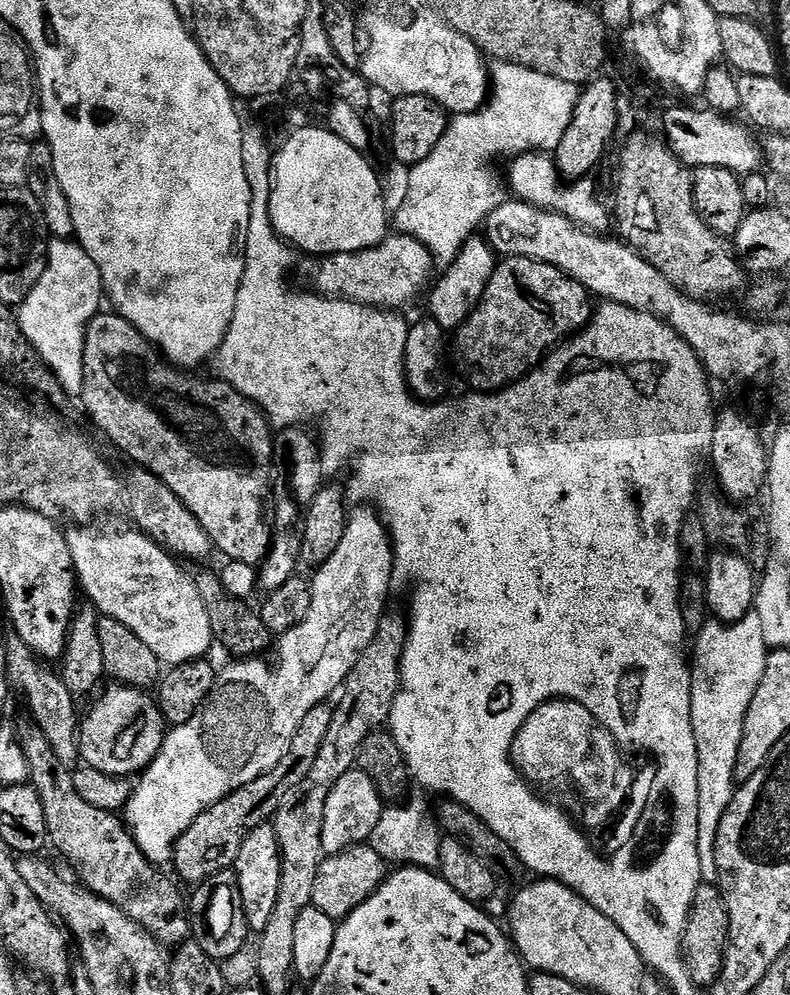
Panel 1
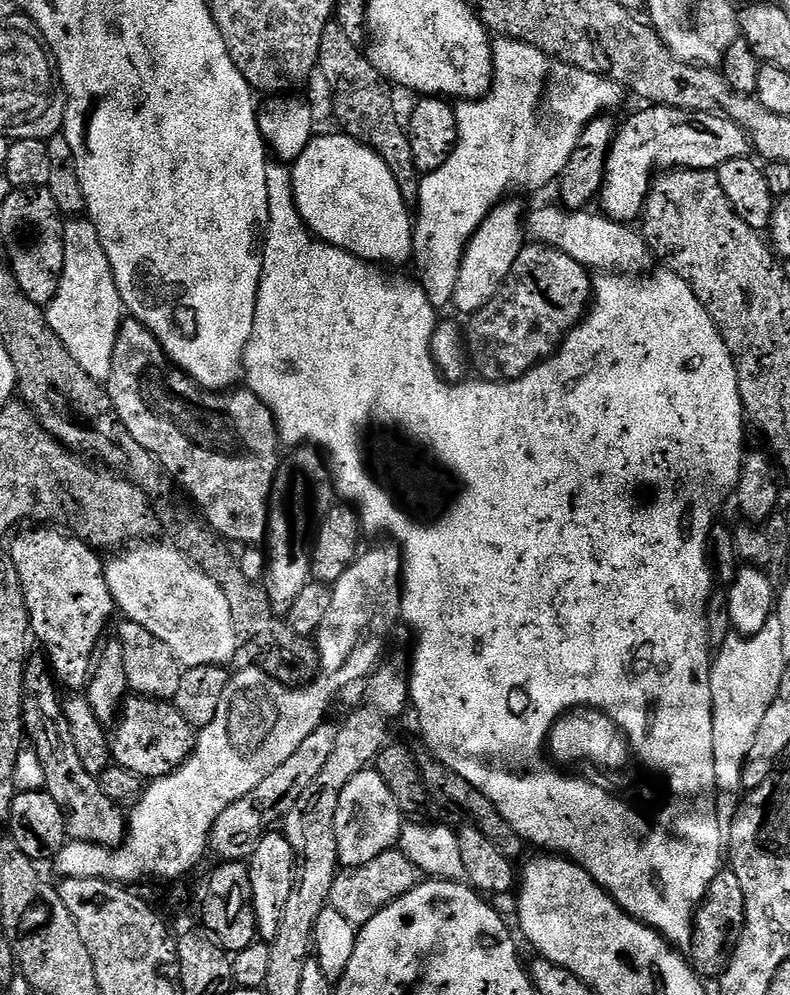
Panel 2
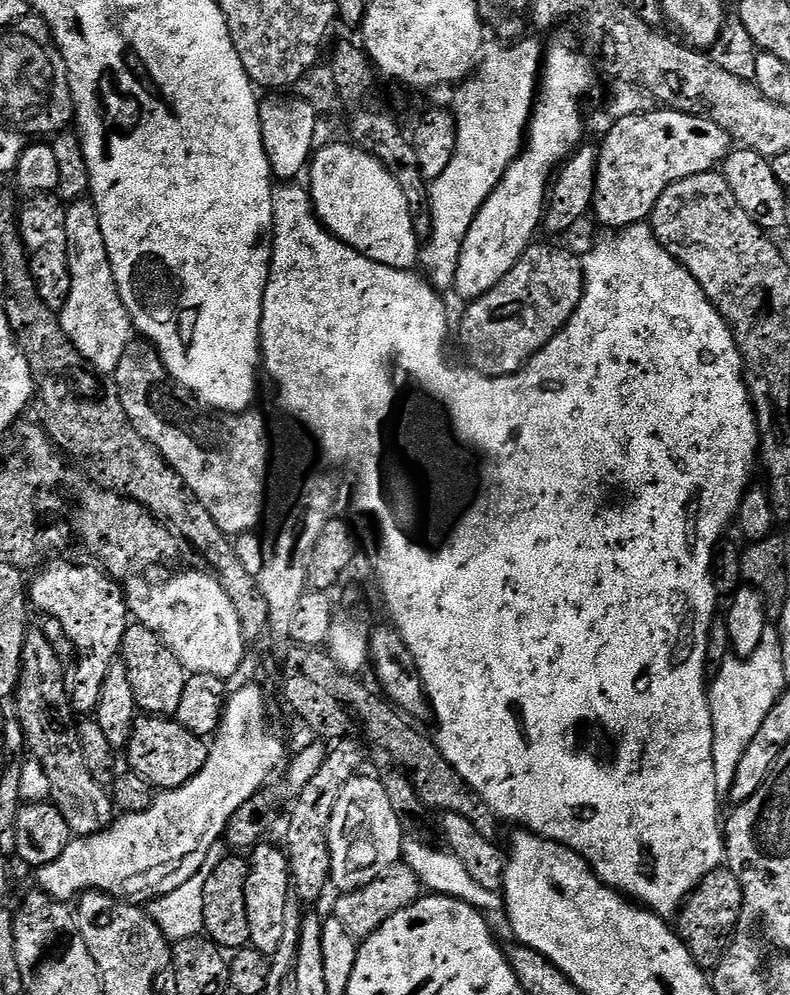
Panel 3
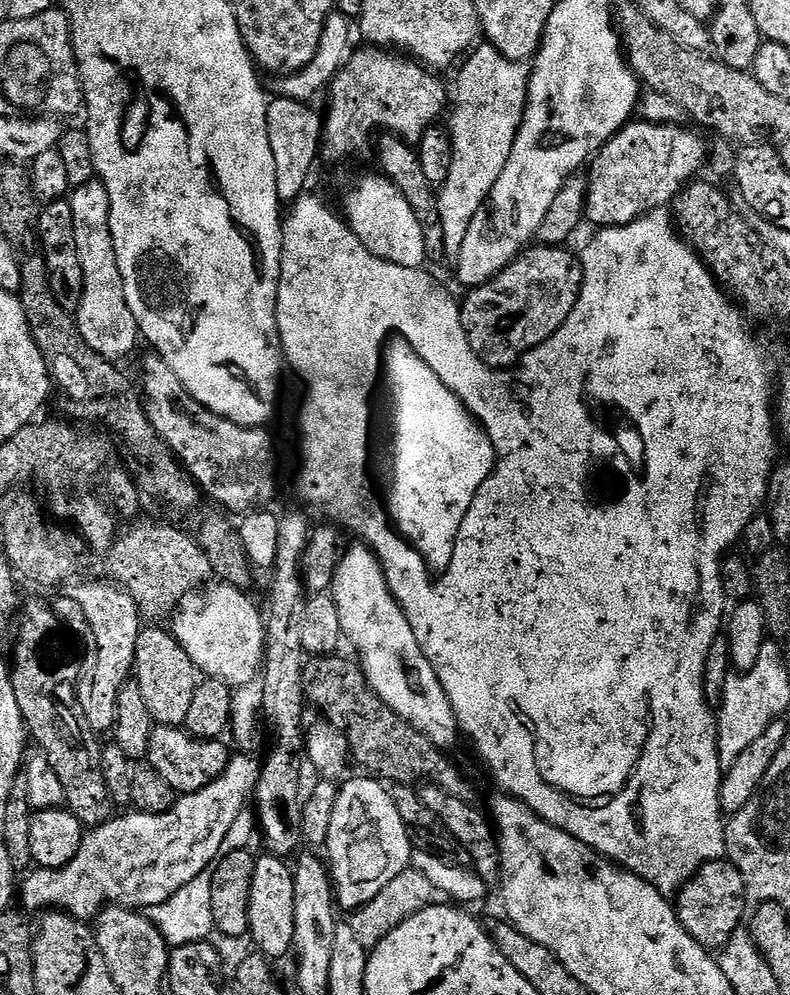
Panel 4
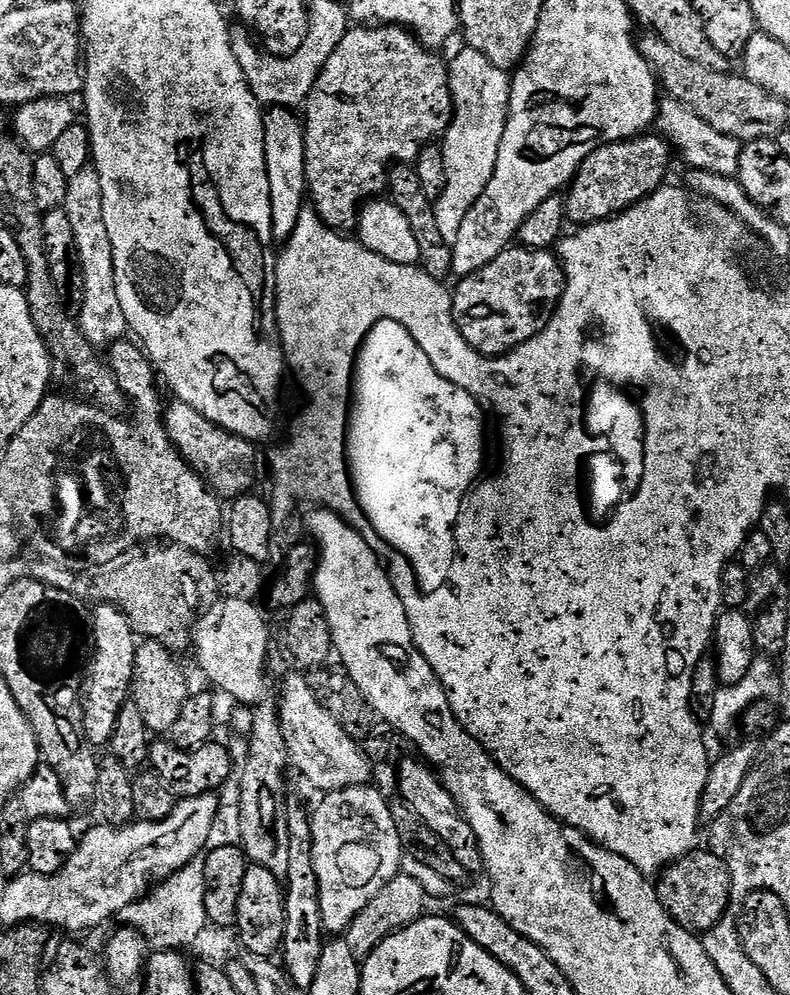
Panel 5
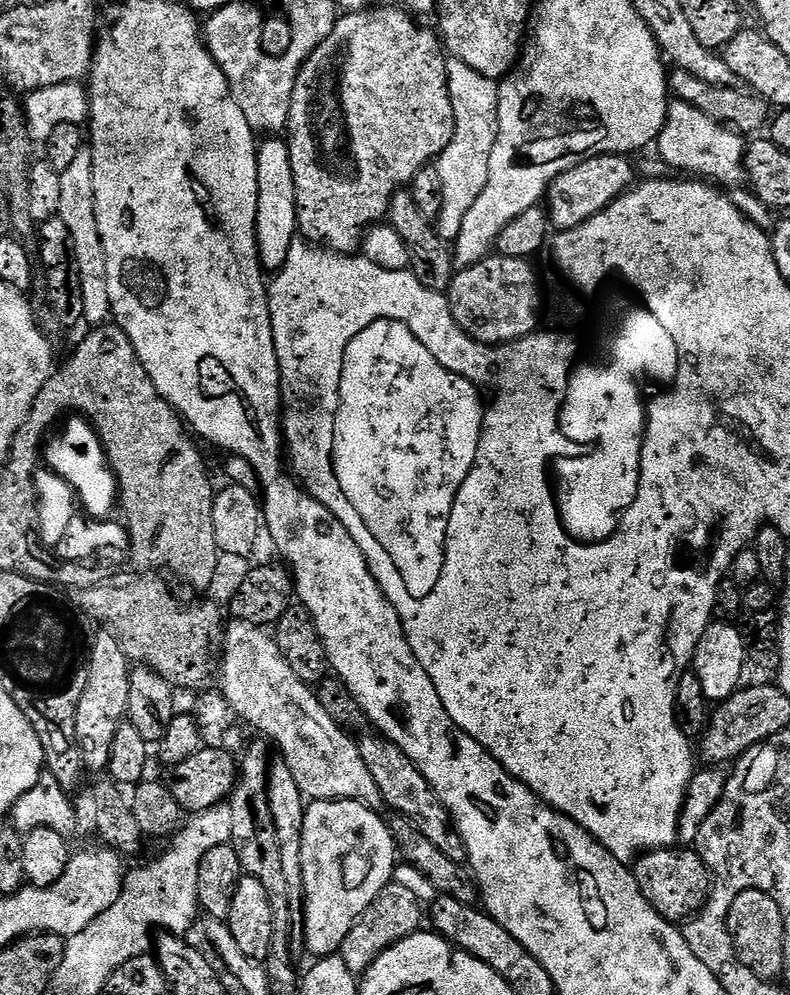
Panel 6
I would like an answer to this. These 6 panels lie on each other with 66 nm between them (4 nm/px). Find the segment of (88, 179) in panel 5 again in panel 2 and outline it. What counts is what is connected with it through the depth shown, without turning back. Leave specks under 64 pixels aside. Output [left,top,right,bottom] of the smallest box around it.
[45,218,124,382]

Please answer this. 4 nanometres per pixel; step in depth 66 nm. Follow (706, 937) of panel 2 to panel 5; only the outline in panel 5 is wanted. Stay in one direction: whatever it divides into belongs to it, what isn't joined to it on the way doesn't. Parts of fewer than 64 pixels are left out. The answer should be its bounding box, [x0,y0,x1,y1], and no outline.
[654,850,734,934]

